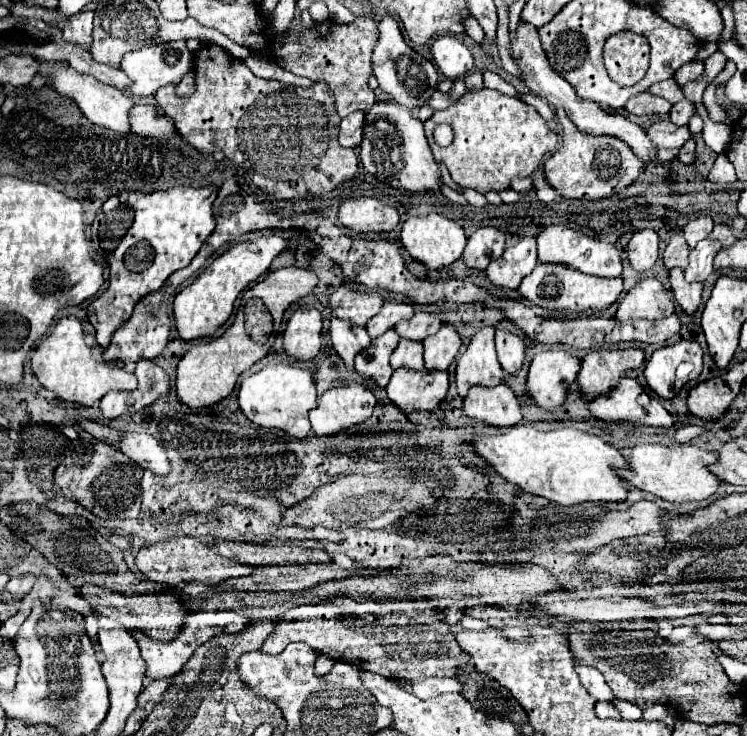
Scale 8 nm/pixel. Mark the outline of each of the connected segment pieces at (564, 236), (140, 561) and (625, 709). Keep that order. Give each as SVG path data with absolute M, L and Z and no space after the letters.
M560 224L546 226L538 234L538 260L540 262L562 262L592 276L620 276L622 274L620 250L614 244L604 242L596 236L588 236L576 228L560 226Z
M184 534L184 536L174 536L170 540L146 544L144 548L140 548L140 552L136 556L136 568L148 580L178 586L182 582L224 582L228 578L250 576L258 566L248 566L248 564L240 564L236 560L224 558L214 548L202 544L194 536Z
M614 700L614 706L620 710L620 714L622 714L622 718L630 718L630 720L640 720L642 718L642 712L634 706L634 704L628 704L628 702L622 702L622 700Z

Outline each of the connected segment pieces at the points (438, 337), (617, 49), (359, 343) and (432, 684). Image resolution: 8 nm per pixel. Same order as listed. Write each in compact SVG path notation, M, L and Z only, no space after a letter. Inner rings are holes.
M442 324L442 328L424 338L424 366L428 370L448 370L454 356L460 348L460 336L456 332L454 324Z
M620 32L606 40L604 66L620 86L634 86L648 70L648 40L634 32Z
M338 316L330 318L330 338L334 350L346 362L348 368L354 366L356 352L360 352L360 348L366 348L370 344L370 334L366 326L356 326Z
M424 678L420 682L416 682L416 686L412 688L416 694L424 694L424 698L428 696L438 696L438 694L446 694L446 692L460 692L462 684L456 678Z

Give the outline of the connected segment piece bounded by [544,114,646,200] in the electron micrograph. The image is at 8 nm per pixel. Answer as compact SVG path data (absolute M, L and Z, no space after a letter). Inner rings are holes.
M560 114L562 124L562 142L560 148L554 150L544 162L544 176L550 186L554 186L566 198L586 198L600 200L616 194L618 190L632 184L642 168L646 166L626 142L616 136L592 136L580 132L566 114Z

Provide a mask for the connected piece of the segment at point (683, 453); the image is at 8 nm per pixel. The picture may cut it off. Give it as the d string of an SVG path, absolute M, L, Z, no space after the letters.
M636 444L632 448L620 450L628 462L628 468L616 468L616 474L622 476L630 486L638 490L646 490L654 496L672 500L672 502L686 502L686 500L704 500L716 492L718 478L708 470L710 464L716 462L714 452L706 452L692 444Z

